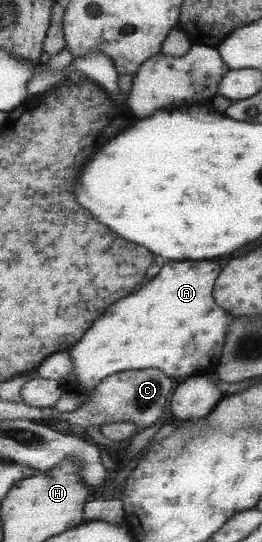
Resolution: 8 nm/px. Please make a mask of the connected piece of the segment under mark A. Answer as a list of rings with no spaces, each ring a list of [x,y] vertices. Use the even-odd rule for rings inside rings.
[[[168,261],[138,293],[109,305],[78,345],[68,349],[78,391],[92,393],[105,378],[119,372],[154,368],[168,377],[190,375],[218,363],[230,315],[212,301],[212,285],[220,271],[216,263]]]

